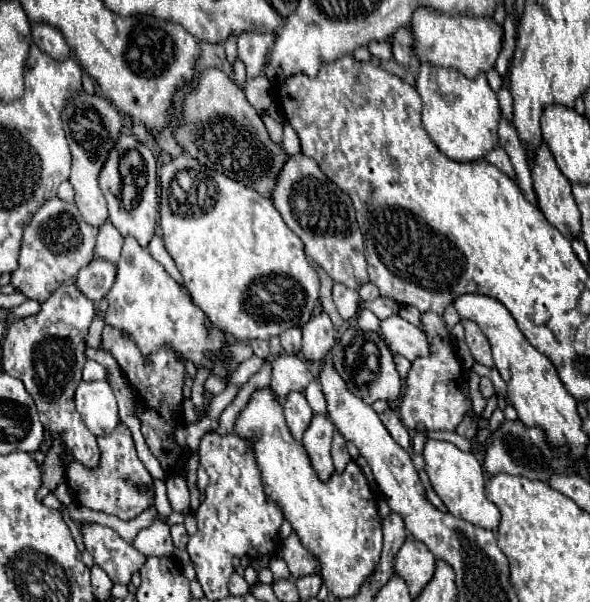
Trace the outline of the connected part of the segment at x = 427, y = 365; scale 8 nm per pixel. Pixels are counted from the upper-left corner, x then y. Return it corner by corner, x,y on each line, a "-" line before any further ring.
422,313
422,325
420,331
426,335
430,351
426,357
416,357
412,361
412,367
408,371
408,377
404,379
404,395
398,405
398,413
402,423
408,429
414,429
418,433
422,431
454,431
458,423
464,419
466,413
472,409
470,397
462,391
462,365
456,357
454,345
448,341
450,333
448,327
438,313

